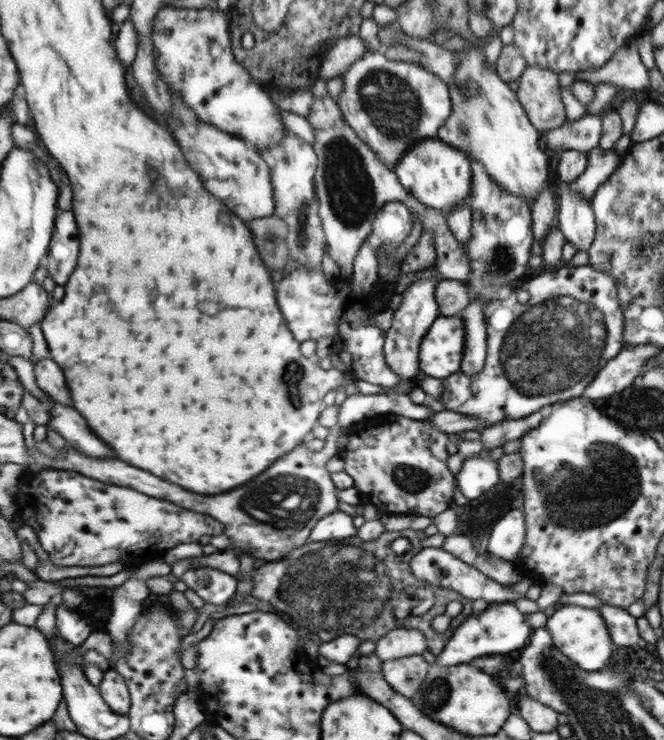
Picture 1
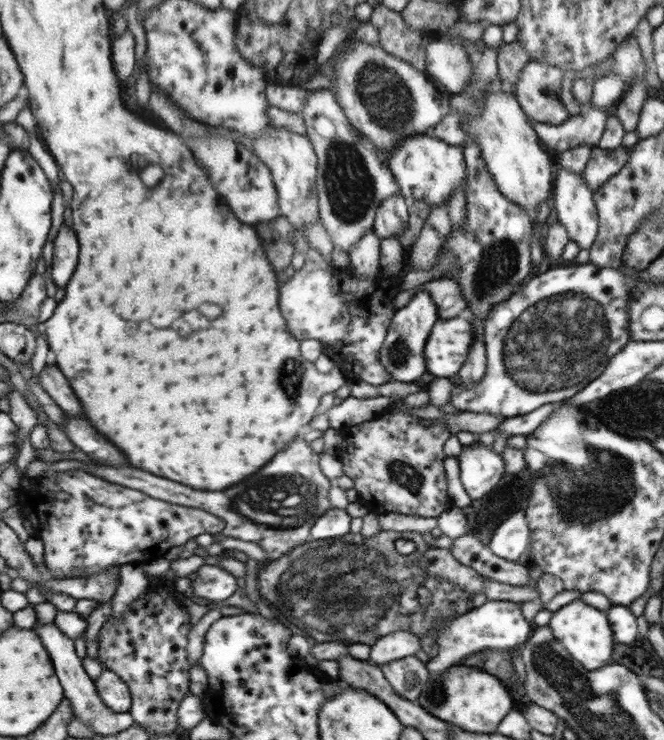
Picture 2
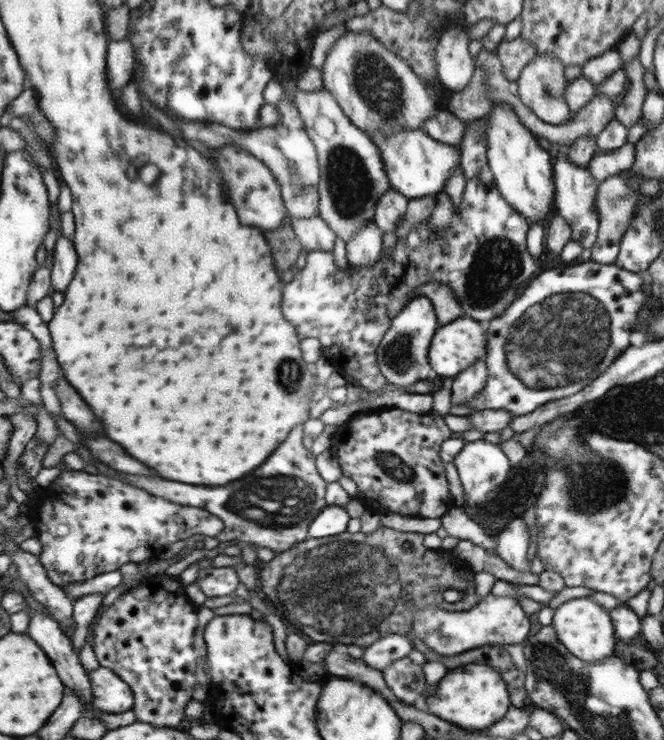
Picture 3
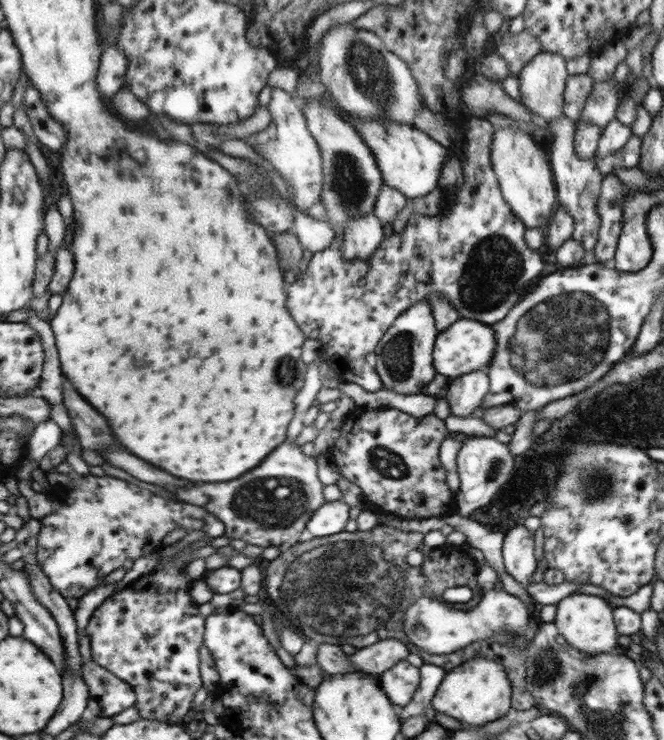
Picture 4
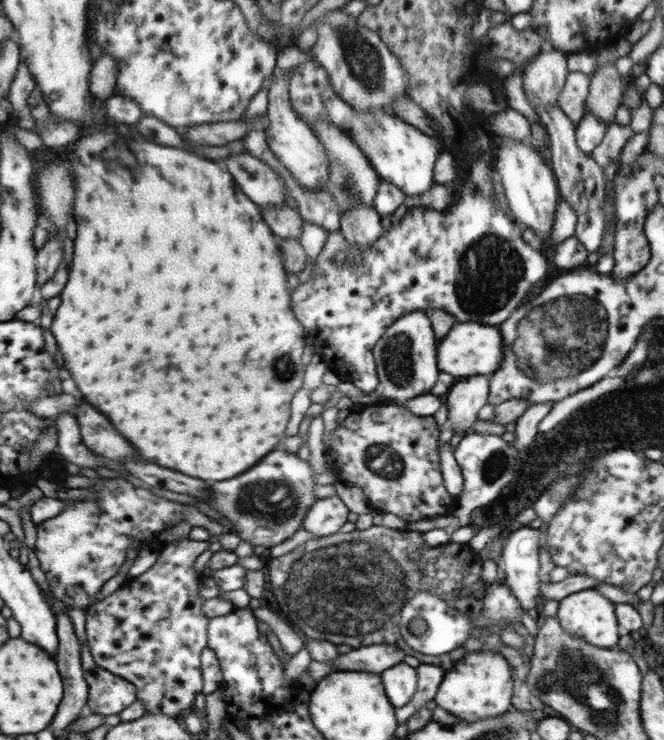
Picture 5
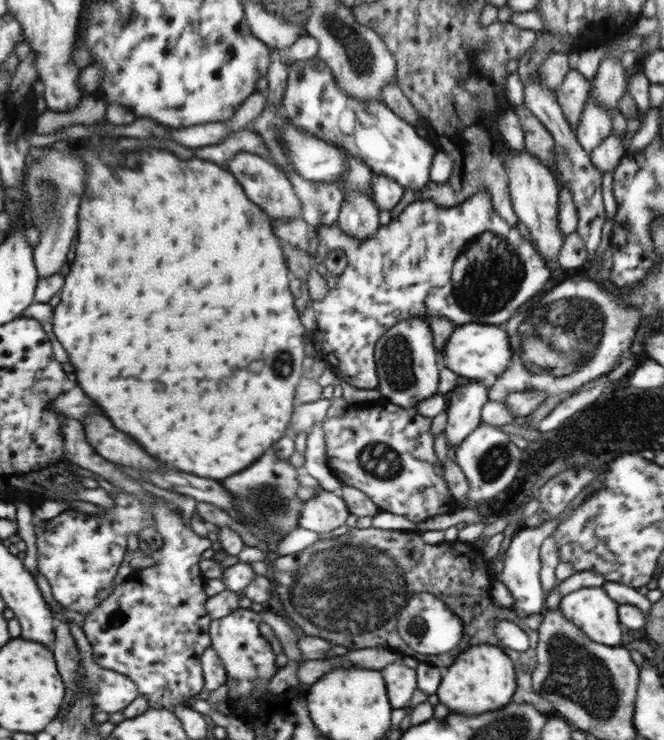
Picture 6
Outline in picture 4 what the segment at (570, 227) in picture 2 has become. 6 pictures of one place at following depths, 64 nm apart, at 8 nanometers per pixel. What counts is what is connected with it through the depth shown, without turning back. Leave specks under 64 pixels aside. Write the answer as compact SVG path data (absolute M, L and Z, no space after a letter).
M563 114L550 120L549 127L554 140L552 142L551 162L558 186L560 206L567 210L574 219L572 238L581 244L585 250L592 250L599 242L602 218L599 214L598 200L602 194L603 181L606 179L593 159L582 159L576 153L576 123L574 120Z

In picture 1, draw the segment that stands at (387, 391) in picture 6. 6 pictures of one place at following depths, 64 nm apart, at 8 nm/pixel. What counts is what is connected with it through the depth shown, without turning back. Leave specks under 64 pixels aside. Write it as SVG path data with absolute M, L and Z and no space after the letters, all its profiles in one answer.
M434 264L415 271L415 276L416 281L402 293L402 303L394 312L391 327L386 333L386 344L383 346L388 366L405 383L412 383L421 376L418 353L422 336L428 332L428 328L432 326L434 320L442 316L442 312L439 310L438 297L435 294L439 284L437 266Z

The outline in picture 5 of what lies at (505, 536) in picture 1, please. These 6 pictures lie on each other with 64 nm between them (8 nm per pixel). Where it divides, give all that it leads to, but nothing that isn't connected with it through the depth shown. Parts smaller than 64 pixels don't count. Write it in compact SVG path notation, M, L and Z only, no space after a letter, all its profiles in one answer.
M524 525L522 528L517 529L516 532L512 532L508 539L505 541L503 546L503 552L501 553L500 564L502 565L501 570L501 581L502 583L512 591L512 594L518 598L523 610L530 610L531 608L540 609L543 602L539 595L540 580L539 580L539 542L541 532L538 529L532 529Z

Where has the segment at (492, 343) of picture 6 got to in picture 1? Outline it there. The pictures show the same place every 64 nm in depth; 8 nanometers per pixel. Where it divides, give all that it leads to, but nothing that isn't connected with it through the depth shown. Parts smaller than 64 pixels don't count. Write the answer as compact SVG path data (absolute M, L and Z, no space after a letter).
M459 316L434 320L419 346L421 375L445 379L462 369L464 330L464 319Z

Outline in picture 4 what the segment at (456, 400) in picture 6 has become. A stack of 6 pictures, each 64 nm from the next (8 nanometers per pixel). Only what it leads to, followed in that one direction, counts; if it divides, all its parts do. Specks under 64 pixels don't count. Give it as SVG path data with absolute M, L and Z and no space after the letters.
M475 370L455 377L446 385L447 396L452 416L471 416L487 395L489 376L486 371Z

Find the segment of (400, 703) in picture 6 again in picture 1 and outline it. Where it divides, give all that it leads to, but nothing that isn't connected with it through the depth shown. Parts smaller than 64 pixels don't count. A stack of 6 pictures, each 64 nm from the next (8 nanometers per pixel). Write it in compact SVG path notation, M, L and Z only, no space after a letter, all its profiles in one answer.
M413 655L385 660L381 673L398 694L410 699L422 689L430 666L421 655Z

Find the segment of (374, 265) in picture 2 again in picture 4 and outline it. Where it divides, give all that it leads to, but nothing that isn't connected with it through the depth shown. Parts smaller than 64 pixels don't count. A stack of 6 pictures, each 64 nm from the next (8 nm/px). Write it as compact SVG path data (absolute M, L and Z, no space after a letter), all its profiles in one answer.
M374 212L353 218L344 228L344 258L369 260L383 242L383 226Z

